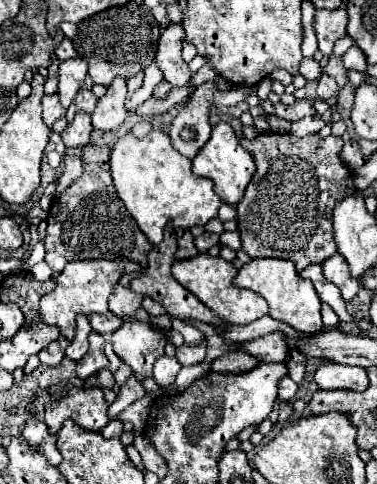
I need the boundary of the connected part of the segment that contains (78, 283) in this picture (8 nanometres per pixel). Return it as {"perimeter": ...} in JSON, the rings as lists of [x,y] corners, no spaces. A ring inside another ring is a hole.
{"perimeter":[[[78,260],[78,262],[68,262],[56,280],[56,288],[50,294],[44,294],[40,300],[42,322],[58,326],[60,334],[66,336],[68,340],[72,340],[74,332],[76,332],[76,316],[78,314],[90,316],[90,314],[108,312],[108,296],[112,294],[120,276],[128,274],[128,272],[138,272],[140,268],[142,266],[132,262],[132,260],[120,260],[120,262]]]}

